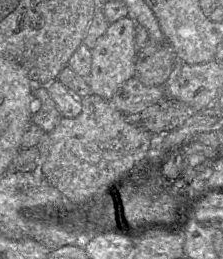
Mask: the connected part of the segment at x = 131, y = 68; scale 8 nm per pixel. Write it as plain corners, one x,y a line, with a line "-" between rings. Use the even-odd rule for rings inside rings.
130,16
124,17
109,24
107,31
97,41
92,49
91,71
87,78
91,94
109,101
126,81
135,77
137,60
136,26
137,24

